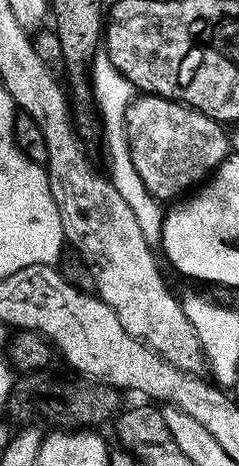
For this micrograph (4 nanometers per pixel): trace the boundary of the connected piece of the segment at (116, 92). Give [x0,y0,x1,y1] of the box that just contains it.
[91,54,163,242]

